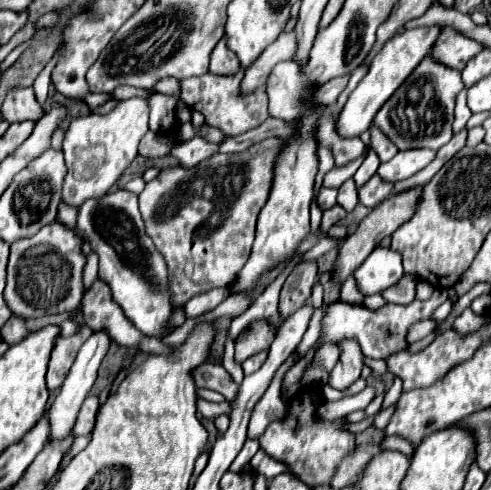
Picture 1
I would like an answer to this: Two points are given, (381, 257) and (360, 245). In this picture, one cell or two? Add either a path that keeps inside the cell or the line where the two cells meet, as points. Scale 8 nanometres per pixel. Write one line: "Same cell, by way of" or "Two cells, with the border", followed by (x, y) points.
Two cells, with the border (352, 275), (353, 271), (356, 270), (356, 268), (360, 266), (360, 264), (363, 264), (364, 260), (368, 258), (368, 256), (378, 247)

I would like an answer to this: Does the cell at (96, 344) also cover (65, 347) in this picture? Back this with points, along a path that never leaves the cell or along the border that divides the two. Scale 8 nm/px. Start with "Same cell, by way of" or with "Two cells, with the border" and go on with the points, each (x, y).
Two cells, with the border (56, 393), (63, 386), (64, 380), (69, 374), (80, 348), (84, 345), (85, 339), (88, 339), (93, 334), (93, 331)

